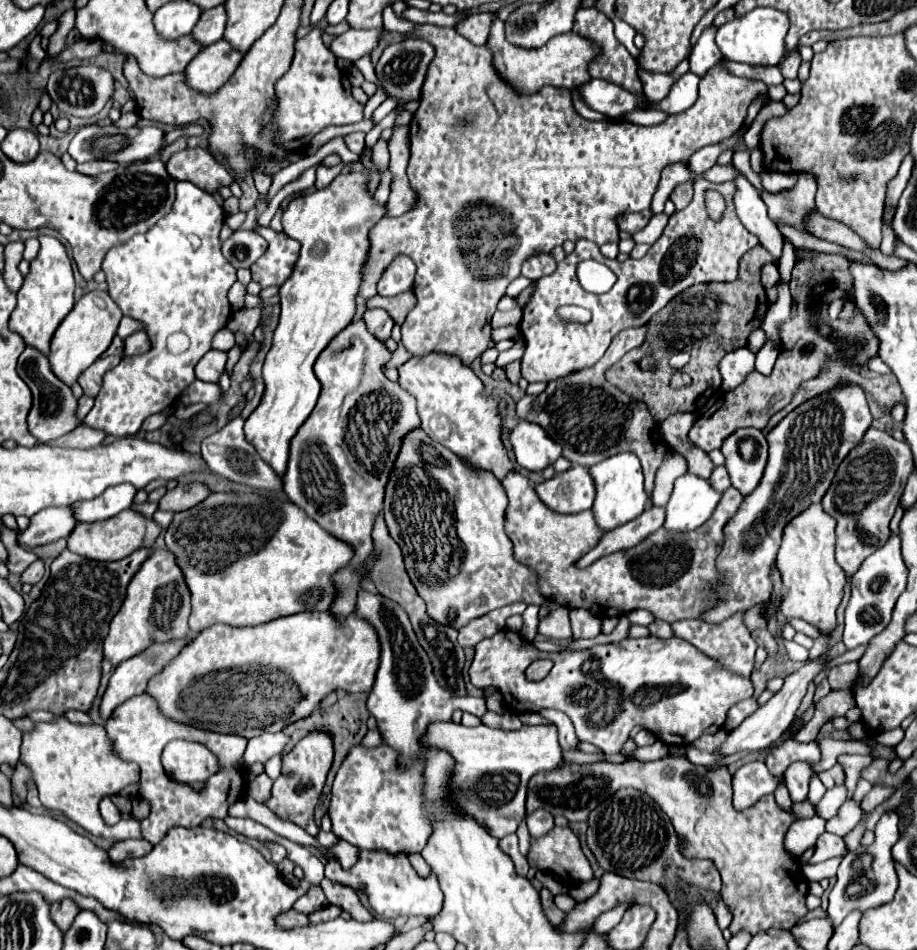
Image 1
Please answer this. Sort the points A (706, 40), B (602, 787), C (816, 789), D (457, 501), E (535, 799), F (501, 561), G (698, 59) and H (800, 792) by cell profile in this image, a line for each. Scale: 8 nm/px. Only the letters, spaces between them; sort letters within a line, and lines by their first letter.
A G
B E
C
D F
H

